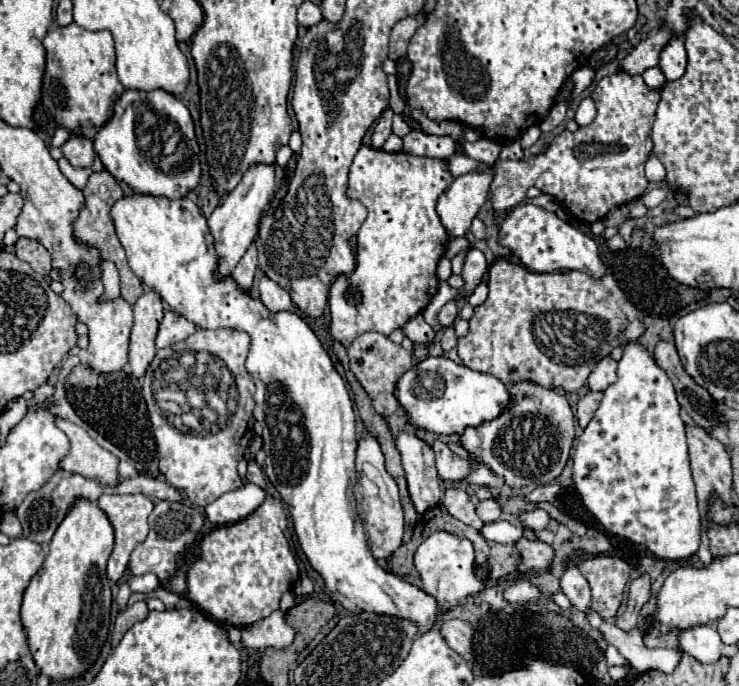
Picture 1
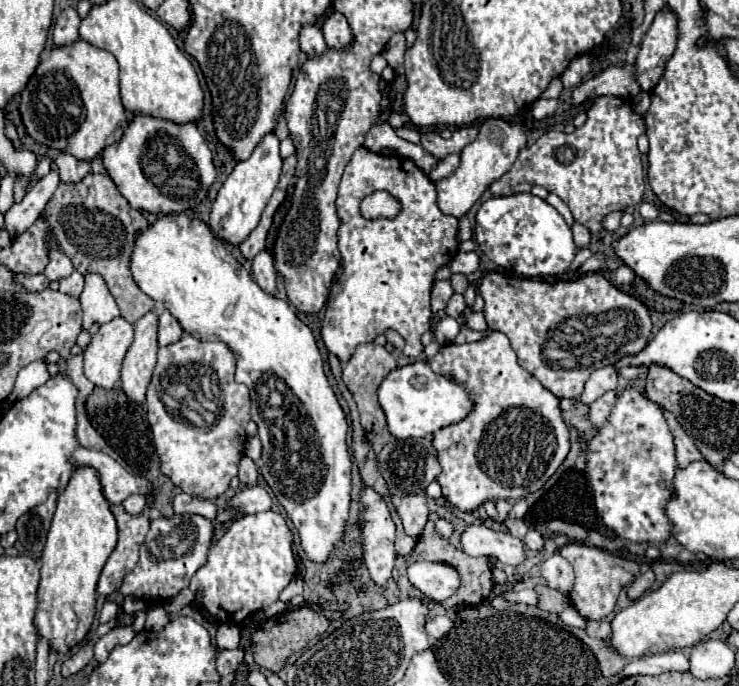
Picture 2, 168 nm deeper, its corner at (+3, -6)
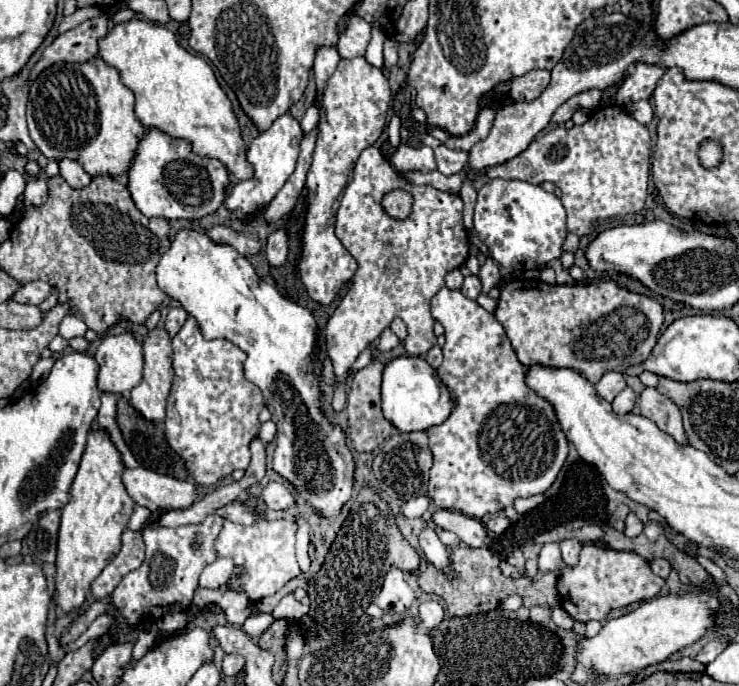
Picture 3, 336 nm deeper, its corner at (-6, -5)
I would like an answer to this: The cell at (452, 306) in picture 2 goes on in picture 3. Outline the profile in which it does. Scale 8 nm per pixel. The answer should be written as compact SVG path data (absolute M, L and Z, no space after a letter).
M469 275L465 277L463 281L463 287L461 287L461 293L469 299L477 299L477 295L481 293L481 279L477 275Z

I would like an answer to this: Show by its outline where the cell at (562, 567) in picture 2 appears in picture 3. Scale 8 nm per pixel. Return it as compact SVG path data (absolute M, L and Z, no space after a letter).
M565 539L565 541L559 543L559 547L561 547L565 563L567 565L575 565L577 557L579 557L579 551L581 551L581 543L577 539Z

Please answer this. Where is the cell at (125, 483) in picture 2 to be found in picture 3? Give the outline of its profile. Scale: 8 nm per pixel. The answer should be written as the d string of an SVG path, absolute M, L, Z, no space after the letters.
M143 467L125 469L123 483L133 501L147 507L149 511L187 509L197 501L195 483L179 481L169 475L159 475Z

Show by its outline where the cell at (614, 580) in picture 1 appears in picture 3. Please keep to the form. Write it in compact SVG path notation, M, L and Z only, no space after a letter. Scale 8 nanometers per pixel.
M545 543L539 553L539 571L561 571L557 581L557 591L561 601L571 601L577 609L577 615L571 615L579 623L587 623L591 619L605 621L607 613L613 609L623 609L631 603L641 603L647 599L655 599L665 585L665 579L655 575L649 563L637 553L615 551L605 545L585 543L579 555L579 565L567 567L561 559L557 543Z

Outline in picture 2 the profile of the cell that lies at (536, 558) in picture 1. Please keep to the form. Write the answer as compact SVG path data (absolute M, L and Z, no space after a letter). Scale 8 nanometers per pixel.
M472 524L464 530L462 550L470 556L490 556L510 566L520 566L526 560L524 544L518 538L486 528L484 524Z

